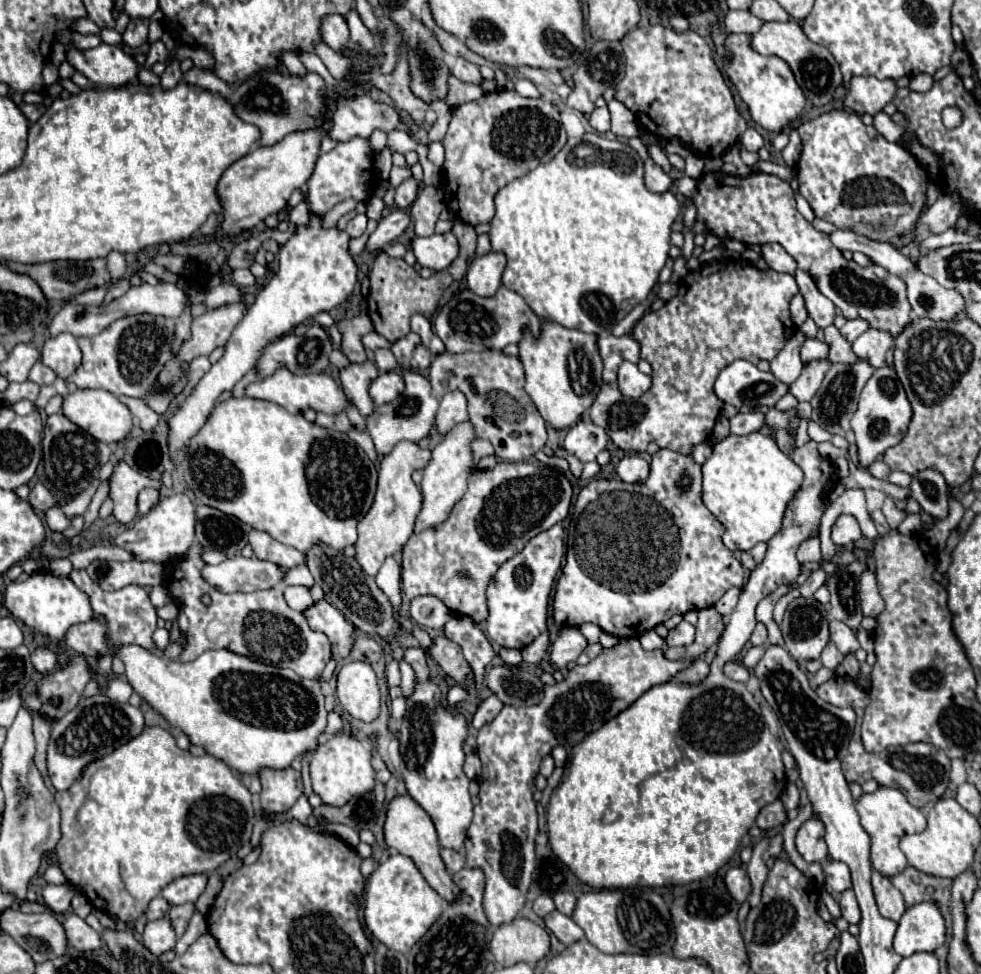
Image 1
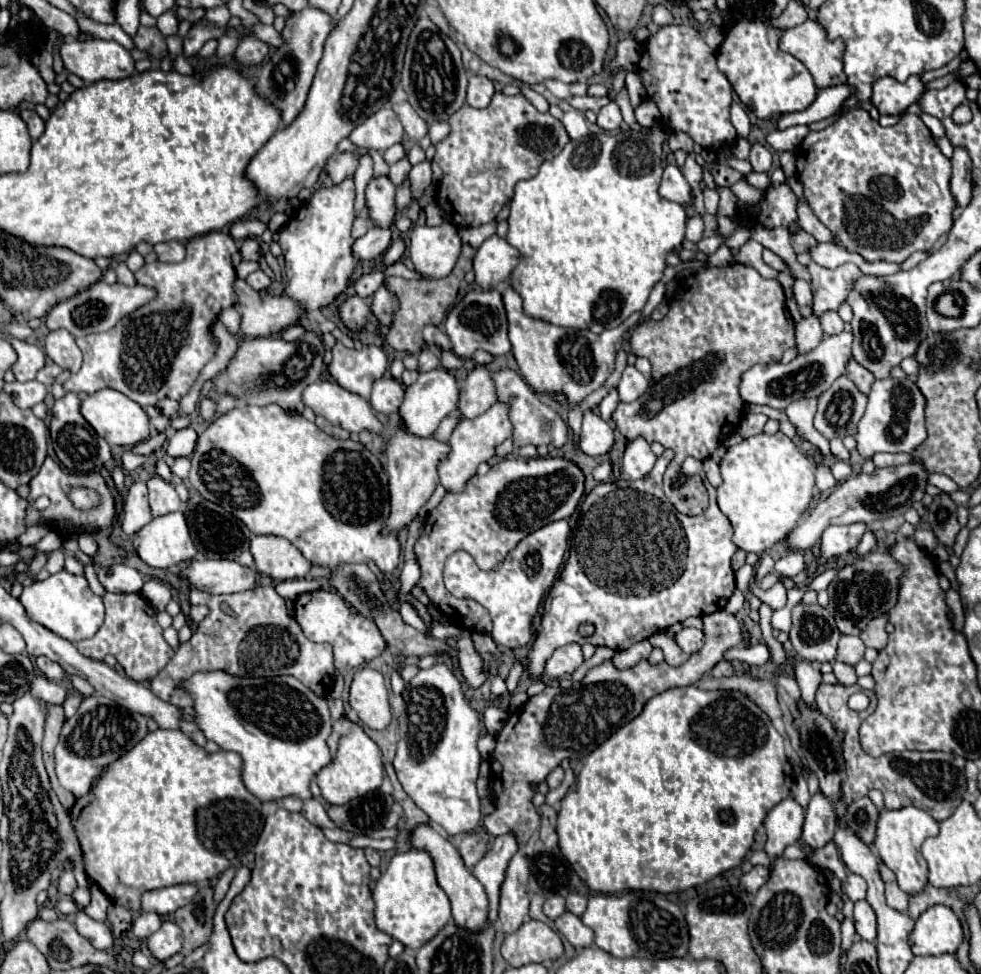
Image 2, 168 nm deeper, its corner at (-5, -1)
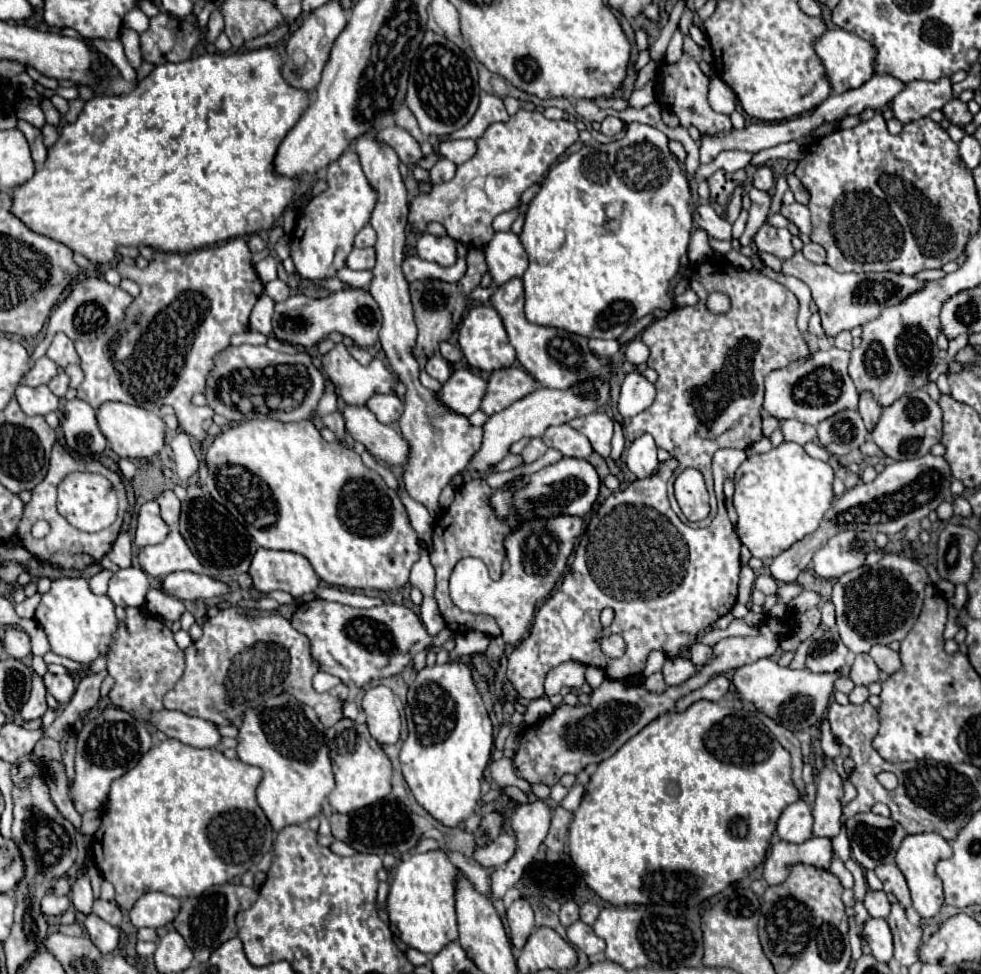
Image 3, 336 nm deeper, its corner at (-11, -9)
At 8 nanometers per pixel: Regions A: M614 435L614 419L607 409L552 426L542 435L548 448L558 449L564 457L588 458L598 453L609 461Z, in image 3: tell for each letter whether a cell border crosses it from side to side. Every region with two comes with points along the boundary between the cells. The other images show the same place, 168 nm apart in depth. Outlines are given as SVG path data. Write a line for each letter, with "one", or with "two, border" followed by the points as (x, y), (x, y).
A: two, border (567, 424), (580, 431), (596, 451)

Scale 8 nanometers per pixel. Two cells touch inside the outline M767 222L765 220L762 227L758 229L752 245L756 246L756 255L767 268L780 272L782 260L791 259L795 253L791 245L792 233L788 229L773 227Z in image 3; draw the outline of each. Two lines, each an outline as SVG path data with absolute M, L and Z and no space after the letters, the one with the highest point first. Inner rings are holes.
M765 220L762 227L758 229L752 245L756 246L756 250L772 253L779 260L791 259L795 253L791 245L792 233L788 229L773 227L767 222Z
M756 250L756 255L759 256L759 260L761 260L767 268L771 268L772 271L780 272L782 260L779 260L778 257L772 253L763 252L761 250Z

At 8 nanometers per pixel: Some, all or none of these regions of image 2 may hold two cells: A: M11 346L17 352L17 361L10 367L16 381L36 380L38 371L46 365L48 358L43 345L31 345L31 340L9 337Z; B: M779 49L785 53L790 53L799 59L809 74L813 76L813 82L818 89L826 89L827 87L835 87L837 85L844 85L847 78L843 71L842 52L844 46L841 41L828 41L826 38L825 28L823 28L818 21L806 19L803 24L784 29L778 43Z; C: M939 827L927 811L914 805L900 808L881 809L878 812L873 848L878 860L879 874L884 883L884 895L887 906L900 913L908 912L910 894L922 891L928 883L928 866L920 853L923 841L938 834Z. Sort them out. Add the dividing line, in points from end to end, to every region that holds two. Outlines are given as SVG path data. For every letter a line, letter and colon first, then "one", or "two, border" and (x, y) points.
A: one
B: one
C: two, border (879, 860), (893, 873), (896, 882), (909, 894)

